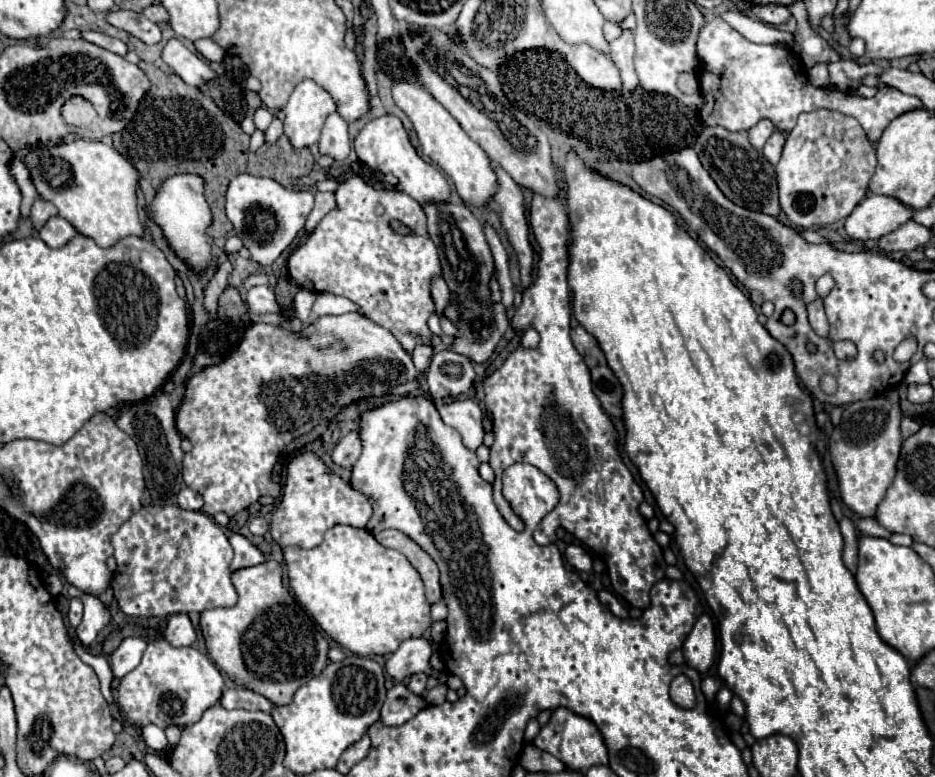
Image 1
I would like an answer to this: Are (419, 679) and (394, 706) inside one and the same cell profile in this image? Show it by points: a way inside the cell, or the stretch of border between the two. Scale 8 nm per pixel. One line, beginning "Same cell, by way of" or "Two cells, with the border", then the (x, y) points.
Two cells, with the border (406, 682), (407, 687), (409, 687), (409, 689), (411, 689), (413, 693), (416, 693), (420, 696), (424, 696)

